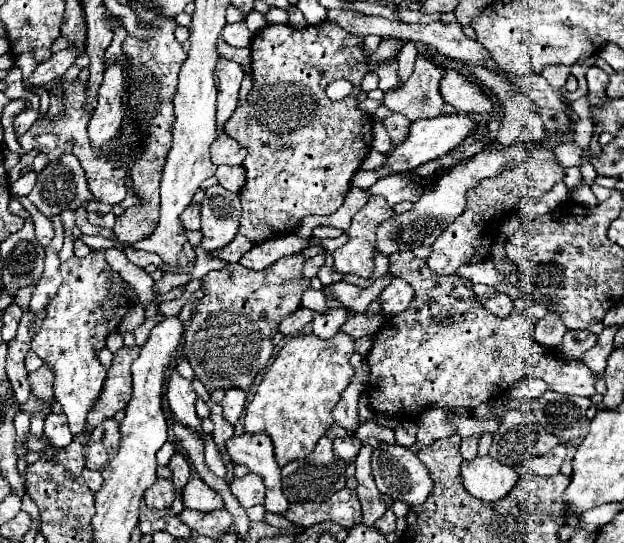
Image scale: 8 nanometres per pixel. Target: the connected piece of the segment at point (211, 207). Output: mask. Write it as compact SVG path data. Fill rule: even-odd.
M218 184L208 188L200 206L202 234L204 234L200 246L212 252L232 242L240 226L240 212L242 208L238 194L228 192Z

